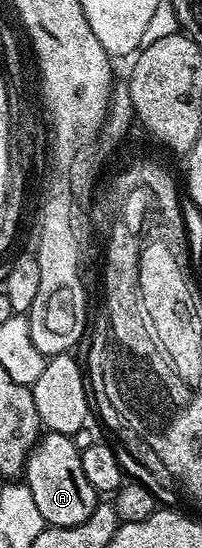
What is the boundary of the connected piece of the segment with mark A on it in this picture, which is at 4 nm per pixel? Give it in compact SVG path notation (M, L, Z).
M47 432L39 436L38 444L30 450L24 480L32 491L32 499L36 499L36 507L40 507L40 515L47 526L72 527L84 523L99 505L99 494L94 492L92 483L88 483L84 467L80 467L81 458L81 452L73 445L72 437L59 433Z

